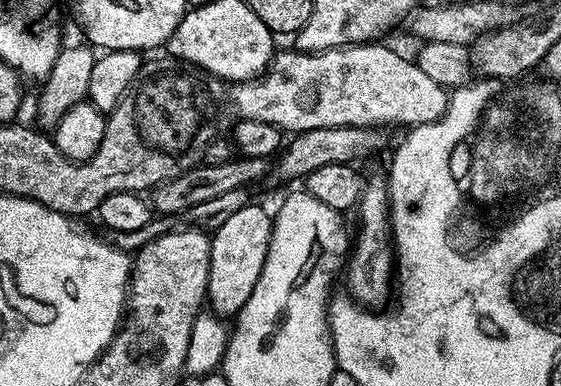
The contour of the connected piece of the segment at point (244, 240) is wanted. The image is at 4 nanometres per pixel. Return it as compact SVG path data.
M247 204L242 210L230 214L230 218L226 218L226 222L215 228L210 236L212 245L206 304L221 318L235 317L240 311L246 298L250 298L250 290L254 290L254 282L258 282L258 274L262 274L262 266L266 262L266 250L272 237L272 216L258 204Z

